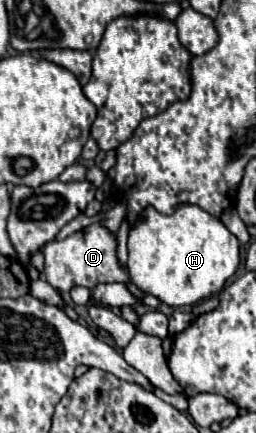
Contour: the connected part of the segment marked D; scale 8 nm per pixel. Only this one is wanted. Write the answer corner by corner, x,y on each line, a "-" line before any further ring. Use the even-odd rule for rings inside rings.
85,227
81,233
73,233
67,239
47,243
45,275
47,275
47,281
61,293
69,291
75,285
83,285
91,289
97,283
127,281
127,269
123,269
115,257
115,237
105,227

